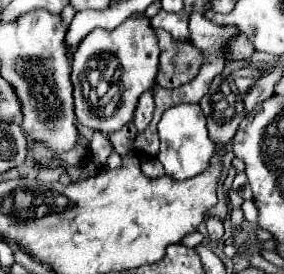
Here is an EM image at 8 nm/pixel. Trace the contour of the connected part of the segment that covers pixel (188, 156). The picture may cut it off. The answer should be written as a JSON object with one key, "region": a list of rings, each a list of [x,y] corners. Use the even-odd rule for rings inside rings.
{"region":[[[175,105],[163,113],[159,121],[159,137],[161,137],[161,151],[157,159],[163,163],[165,173],[175,179],[189,179],[191,175],[201,173],[207,165],[211,155],[215,153],[215,143],[207,137],[205,115],[199,105]]]}

